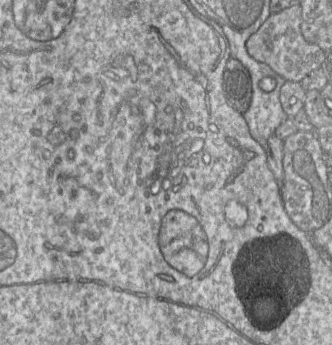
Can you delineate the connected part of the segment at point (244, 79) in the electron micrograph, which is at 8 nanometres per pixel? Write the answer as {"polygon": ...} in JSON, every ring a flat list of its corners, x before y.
{"polygon":[[230,57,223,71,223,90,228,103,239,113,250,104,252,83,248,70,235,58]]}

